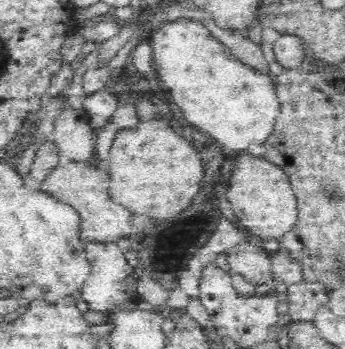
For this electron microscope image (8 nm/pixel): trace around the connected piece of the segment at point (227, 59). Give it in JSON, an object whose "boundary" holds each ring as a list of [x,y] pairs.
{"boundary":[[[182,18],[172,24],[164,24],[160,30],[149,32],[148,39],[153,50],[152,76],[158,76],[158,81],[168,90],[167,96],[172,107],[181,114],[184,112],[186,120],[190,120],[200,132],[210,134],[226,150],[236,152],[236,150],[246,150],[252,144],[258,146],[266,144],[280,114],[280,100],[274,77],[270,73],[258,72],[240,62],[201,22],[195,20]]]}

